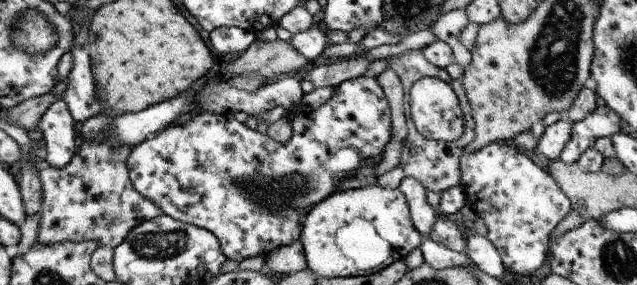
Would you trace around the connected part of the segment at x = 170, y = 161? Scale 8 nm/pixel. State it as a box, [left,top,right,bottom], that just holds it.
[126,74,392,262]

